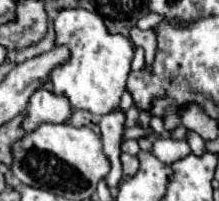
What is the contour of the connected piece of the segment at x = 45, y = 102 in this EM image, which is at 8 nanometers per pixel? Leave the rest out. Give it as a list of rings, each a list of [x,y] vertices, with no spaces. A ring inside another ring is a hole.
[[[39,89],[29,101],[29,111],[27,111],[29,131],[37,129],[43,123],[67,123],[71,113],[73,111],[67,99],[47,89]]]

